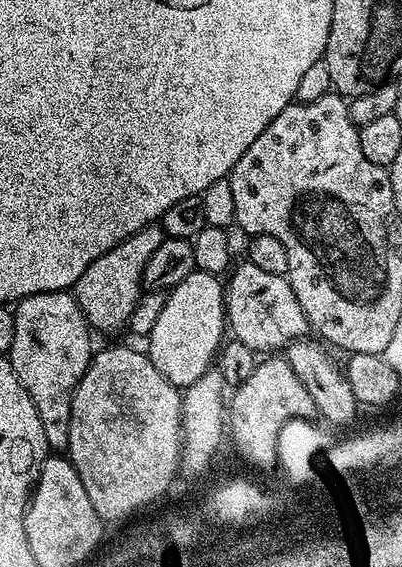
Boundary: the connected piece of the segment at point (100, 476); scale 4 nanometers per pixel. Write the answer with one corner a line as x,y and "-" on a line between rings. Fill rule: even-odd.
108,346
105,350
97,349
92,355
92,363
86,368
78,388
72,394
72,415
70,416
70,440
66,456
74,464
78,476
82,480
82,488
86,488
86,496
90,496
90,504
94,504
94,512
105,523
111,524
119,518
128,518
135,510
140,510
143,506
151,504
155,498
160,498
168,490
168,485
172,482
172,477
181,469
181,427
180,427
180,406
181,391
172,386
154,368
154,364
148,359
147,353
143,349
135,350
132,346

